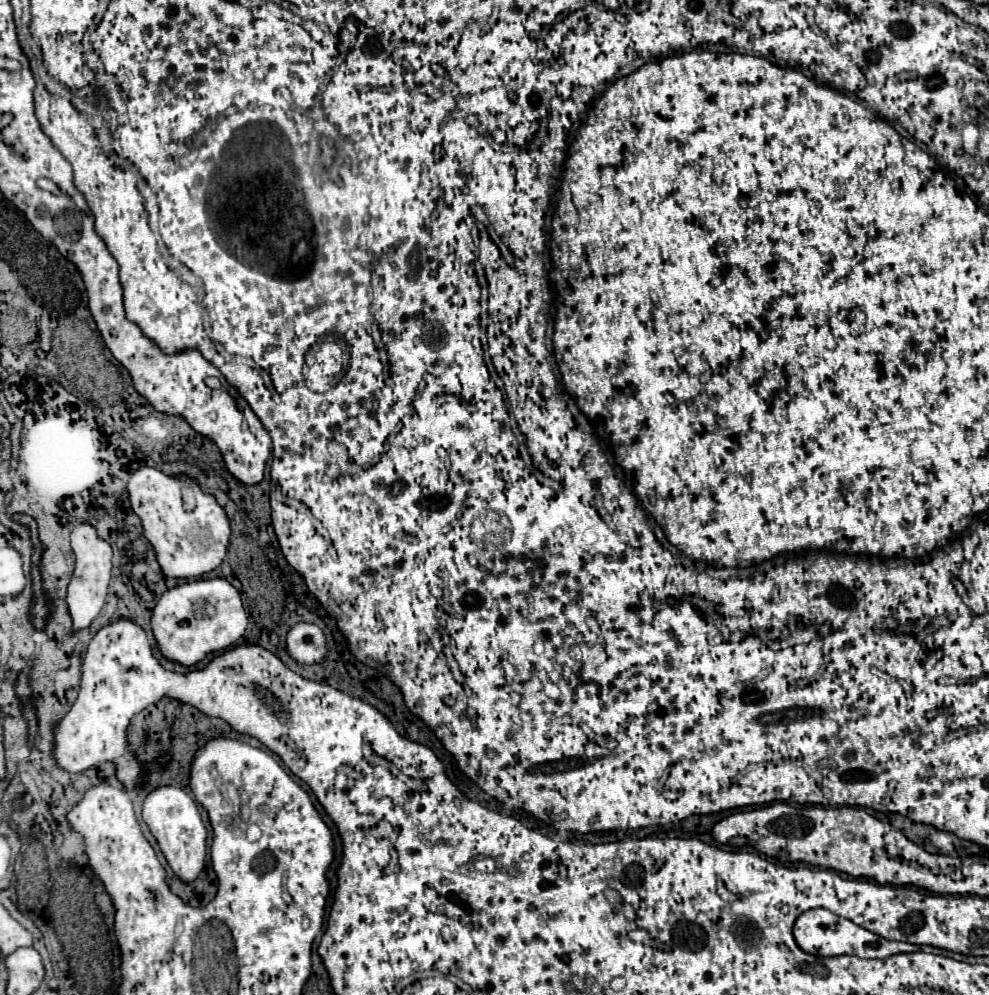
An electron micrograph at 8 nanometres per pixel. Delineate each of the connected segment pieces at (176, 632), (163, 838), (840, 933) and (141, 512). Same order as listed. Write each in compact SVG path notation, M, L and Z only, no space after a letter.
M199 579L169 589L159 597L151 615L151 629L161 655L183 667L193 667L209 653L235 645L245 635L247 623L239 591L225 579Z
M161 785L153 789L145 801L143 801L143 821L149 825L151 835L157 839L159 849L163 857L167 859L169 867L173 873L183 881L183 883L193 883L205 861L205 839L207 839L207 829L203 825L203 819L199 815L197 803L179 787L173 785Z
M809 909L805 911L793 927L793 935L797 945L817 957L835 957L835 955L857 955L865 959L887 959L895 953L913 953L913 951L927 951L927 953L937 953L937 955L949 955L945 949L929 947L929 945L911 945L911 943L901 943L901 941L889 941L877 933L871 933L859 925L855 925L849 919L843 919L827 909Z
M153 467L137 469L129 483L131 509L143 523L143 535L153 545L165 577L195 579L217 569L229 545L229 519L215 497L205 495L195 481L169 477Z

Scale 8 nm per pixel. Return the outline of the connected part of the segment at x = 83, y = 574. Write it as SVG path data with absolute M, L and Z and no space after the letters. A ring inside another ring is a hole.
M87 523L77 525L71 533L71 547L75 553L75 573L71 577L71 583L67 587L67 609L73 621L73 631L81 631L83 627L89 627L91 621L99 615L105 595L107 595L107 585L111 579L111 545L95 533L95 529Z

